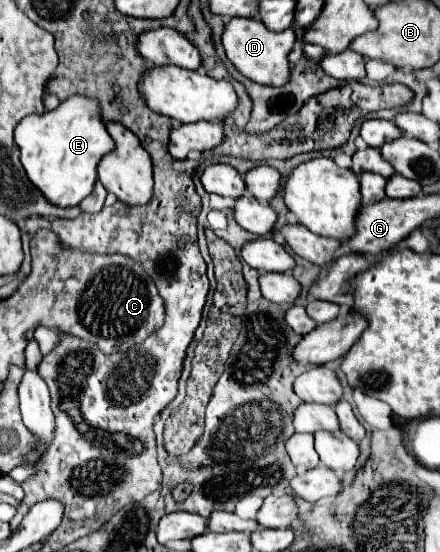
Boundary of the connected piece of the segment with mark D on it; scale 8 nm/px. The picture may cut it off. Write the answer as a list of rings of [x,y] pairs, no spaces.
[[[235,17],[227,23],[225,33],[223,33],[223,47],[229,57],[229,61],[243,73],[247,79],[261,83],[261,85],[271,85],[271,87],[281,87],[289,81],[289,53],[295,45],[293,29],[285,31],[269,31],[259,19],[241,19]]]

